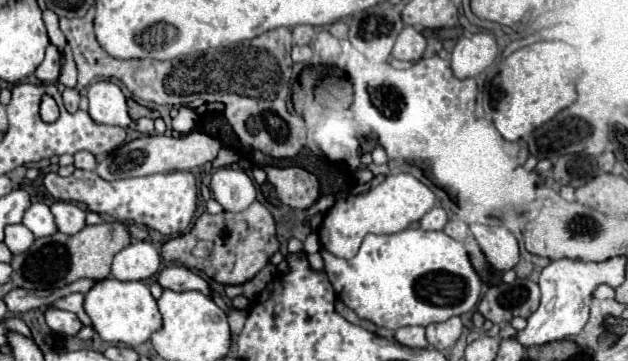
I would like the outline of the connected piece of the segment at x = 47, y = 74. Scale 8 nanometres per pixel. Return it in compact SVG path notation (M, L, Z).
M52 44L46 48L46 58L36 68L34 74L44 84L52 84L52 82L58 80L58 76L60 76L60 54Z

